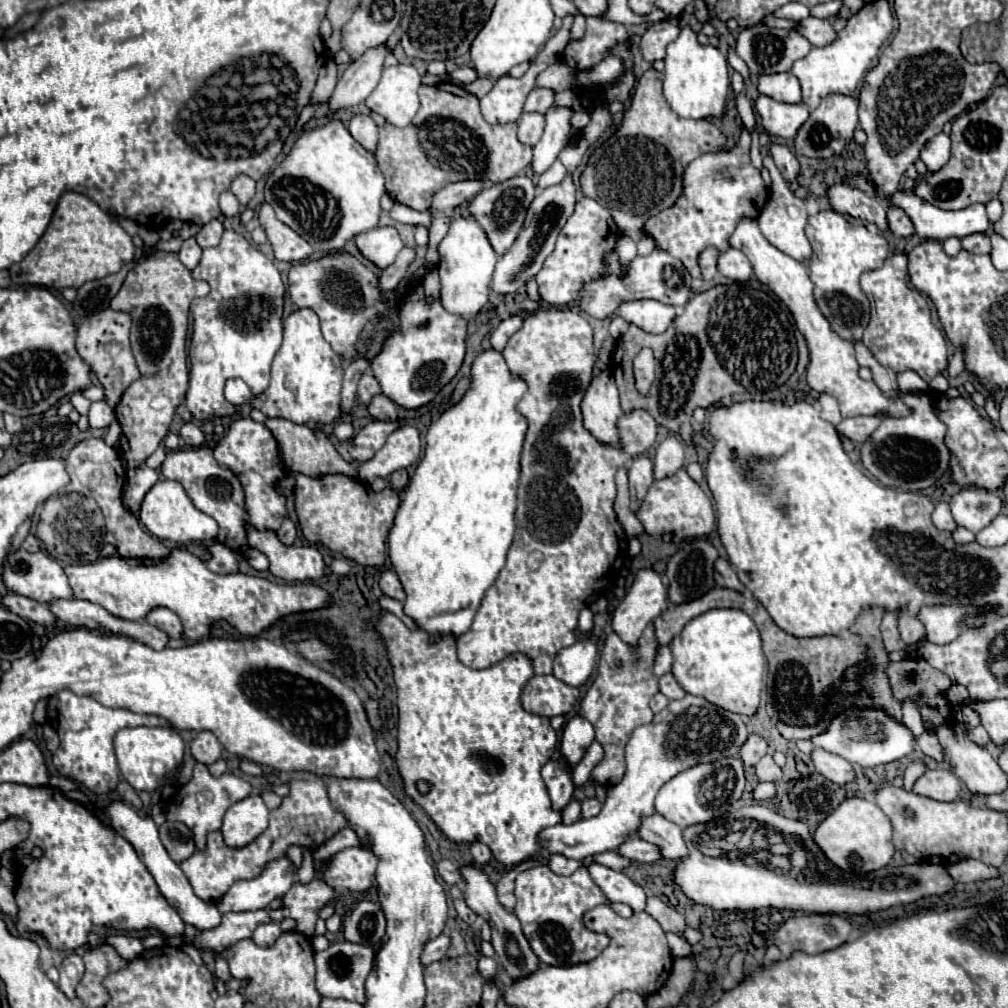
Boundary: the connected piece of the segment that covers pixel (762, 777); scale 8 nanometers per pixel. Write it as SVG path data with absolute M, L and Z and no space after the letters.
M769 753L763 755L763 759L759 759L759 763L755 765L755 773L759 781L779 781L781 779L781 769Z

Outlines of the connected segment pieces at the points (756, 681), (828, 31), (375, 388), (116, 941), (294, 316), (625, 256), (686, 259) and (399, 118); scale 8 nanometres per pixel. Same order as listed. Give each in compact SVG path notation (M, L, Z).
M711 609L691 619L671 641L673 675L691 695L739 715L755 715L763 685L765 655L753 619L739 609Z
M807 17L799 23L797 27L799 33L803 33L815 47L825 47L831 45L837 39L837 31L833 29L829 19L817 19L817 17Z
M369 371L363 373L363 375L361 375L361 381L359 381L359 385L357 385L357 397L359 397L359 401L367 405L367 403L371 401L371 397L377 395L377 393L381 393L377 379L375 379Z
M109 935L109 937L107 937L107 943L109 943L111 947L115 947L115 951L117 951L123 959L127 959L127 961L137 959L137 957L145 951L145 947L141 945L141 939L129 937L129 935Z
M311 309L293 311L285 323L283 343L273 359L271 383L261 393L255 395L243 379L229 379L225 383L225 399L233 405L251 405L263 411L267 417L281 417L293 423L333 423L343 415L341 409L341 381L343 365L339 355L331 351L331 345L323 339L319 329L319 317Z
M623 235L623 237L619 239L615 251L617 251L617 255L619 255L619 259L621 259L623 263L629 263L629 261L637 255L637 243L635 243L631 237L625 237L625 235Z
M743 125L739 143L731 151L707 153L707 155L695 159L693 163L689 163L685 169L685 175L683 175L683 195L677 199L677 203L673 207L669 207L667 211L661 211L659 215L651 217L645 223L645 231L647 231L647 235L651 235L655 239L657 247L665 249L673 257L681 259L693 277L701 277L699 265L697 265L697 255L709 245L715 245L719 251L729 249L727 237L733 233L737 221L741 217L757 217L767 201L767 187L765 187L759 171L751 165L749 147L751 147L751 133Z
M413 65L387 67L381 75L375 91L365 99L365 105L383 115L395 127L405 127L411 123L419 111L417 89L421 87L421 75Z

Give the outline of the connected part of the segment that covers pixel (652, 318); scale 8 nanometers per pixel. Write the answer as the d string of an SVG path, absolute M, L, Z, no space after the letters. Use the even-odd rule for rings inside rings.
M645 299L645 301L627 301L619 307L619 315L637 327L641 327L647 333L663 333L671 321L675 319L675 307Z

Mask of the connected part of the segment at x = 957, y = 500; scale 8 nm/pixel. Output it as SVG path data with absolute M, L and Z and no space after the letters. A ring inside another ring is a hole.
M965 487L953 495L949 505L957 525L963 525L965 529L979 533L1001 513L1003 501L995 491Z

